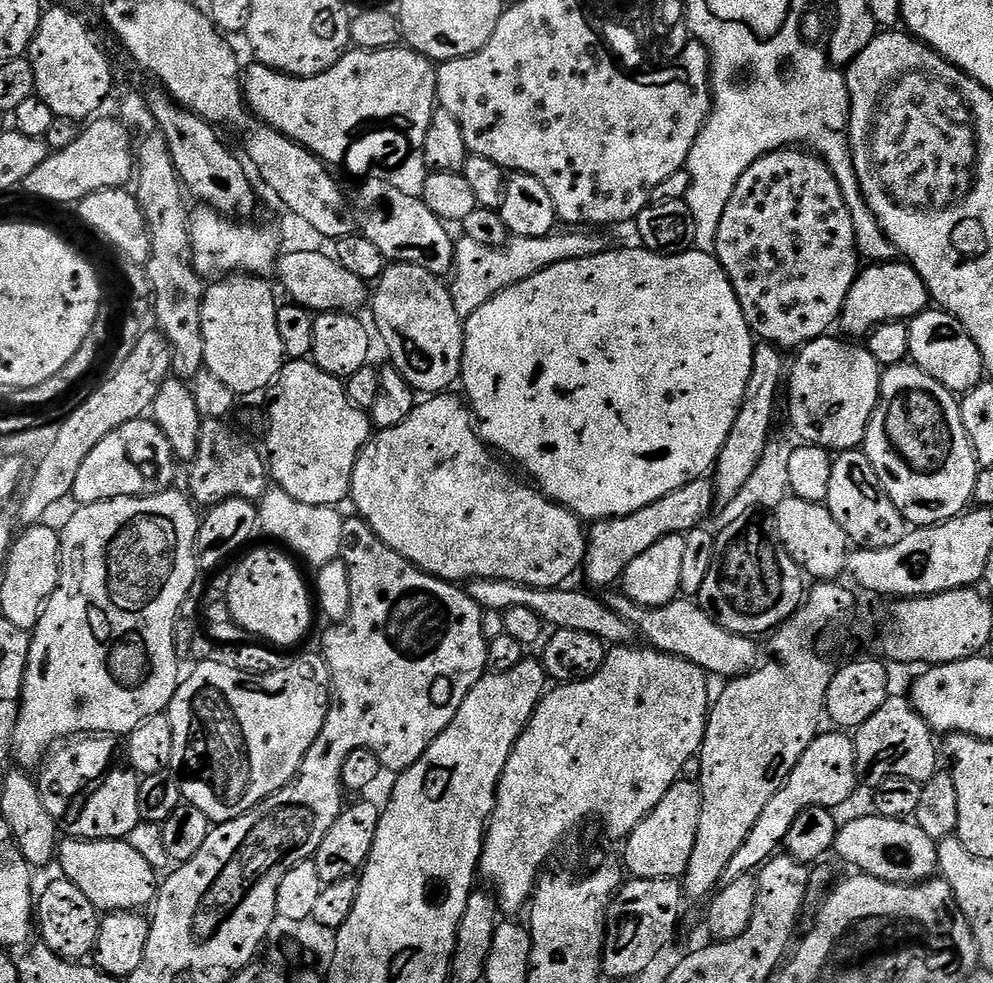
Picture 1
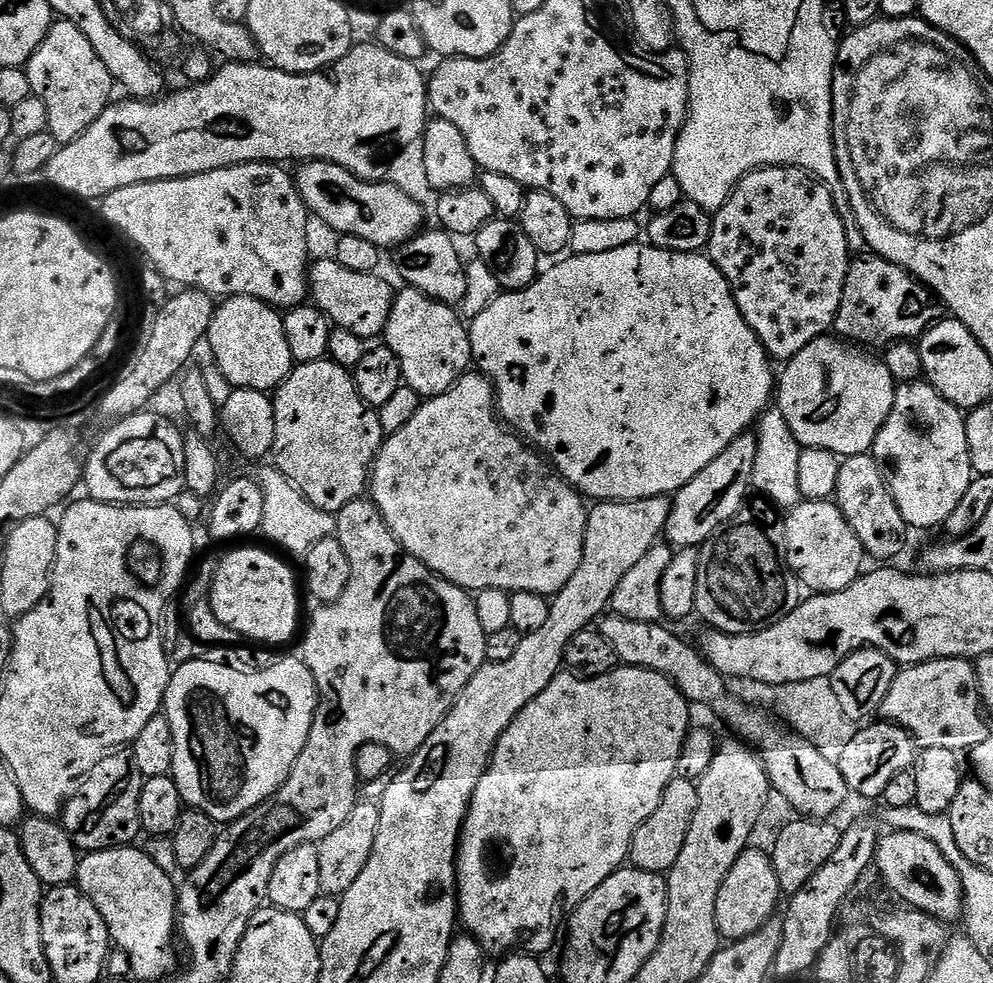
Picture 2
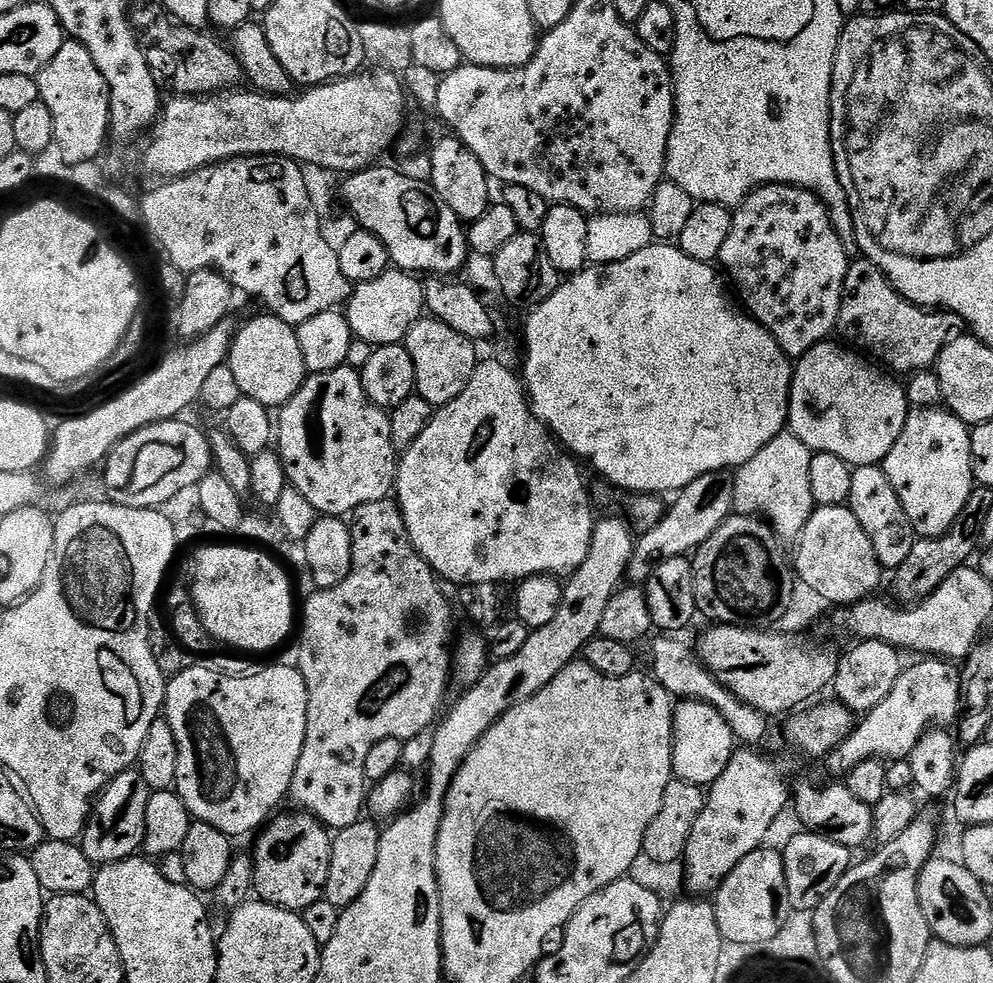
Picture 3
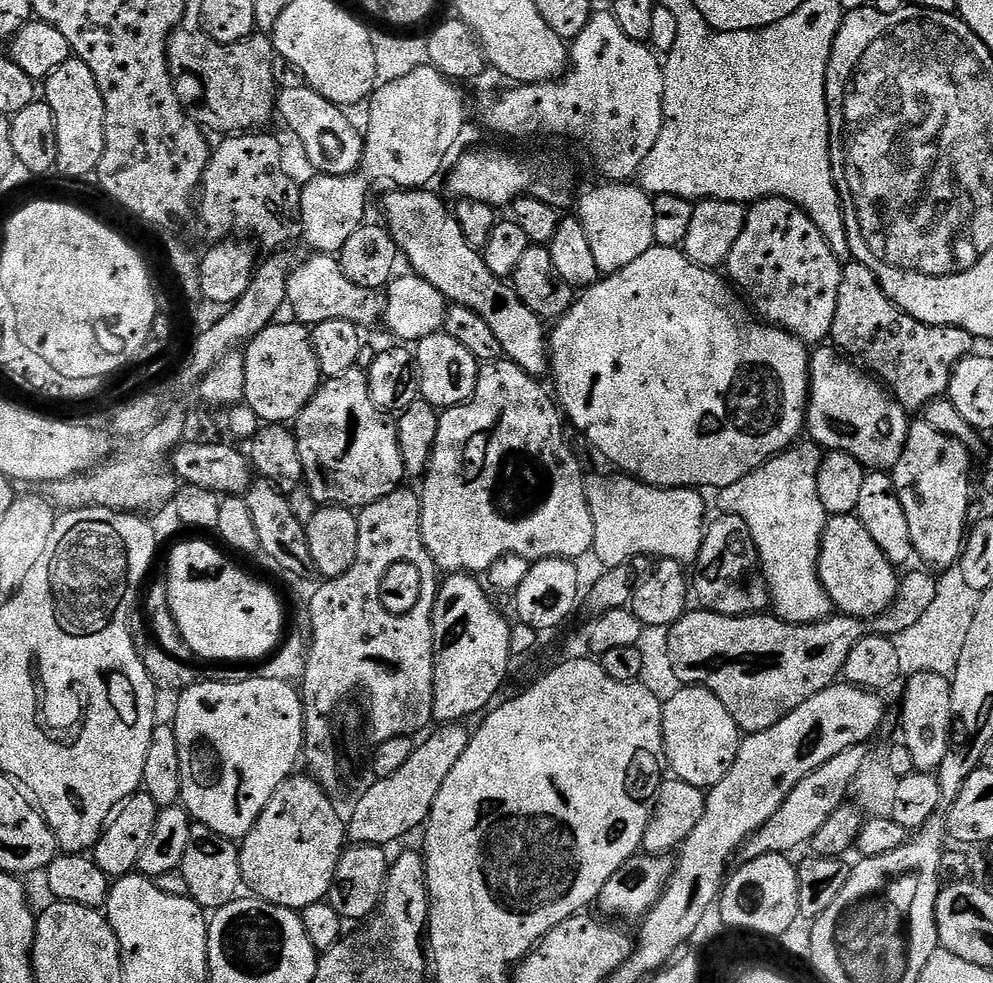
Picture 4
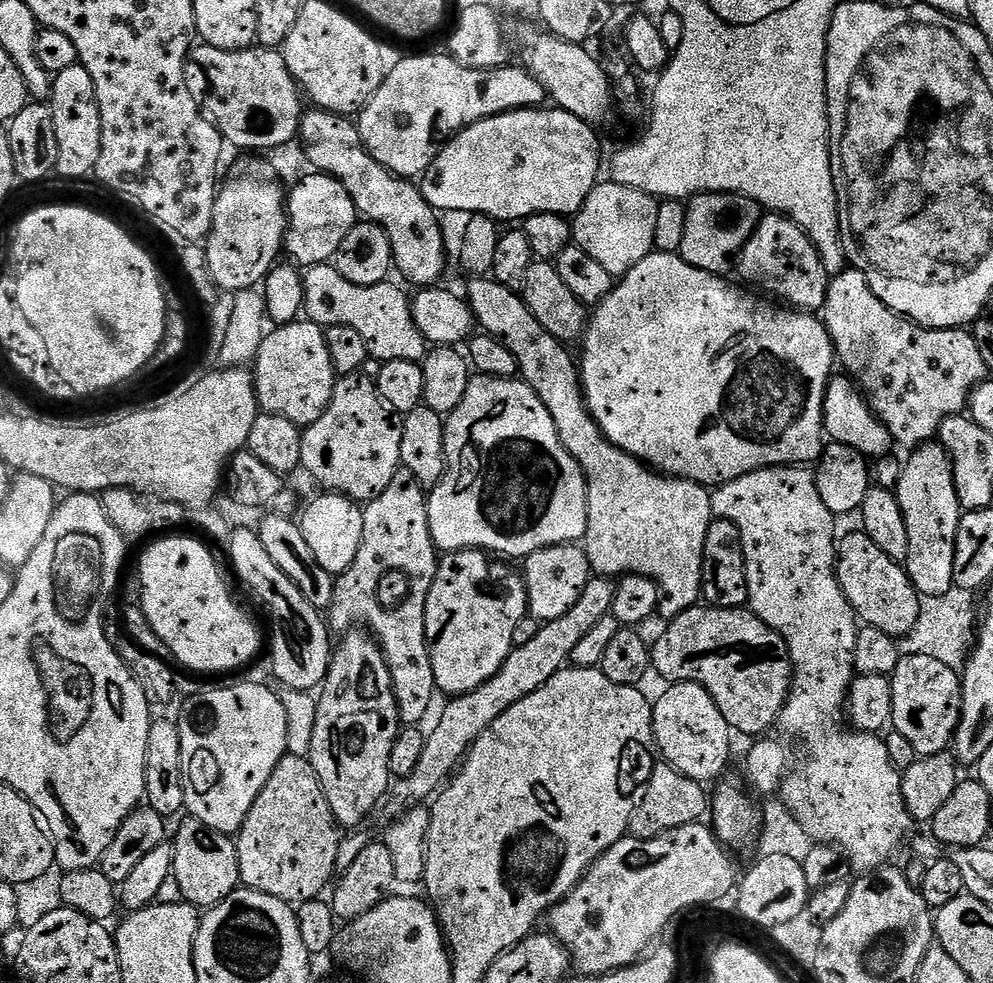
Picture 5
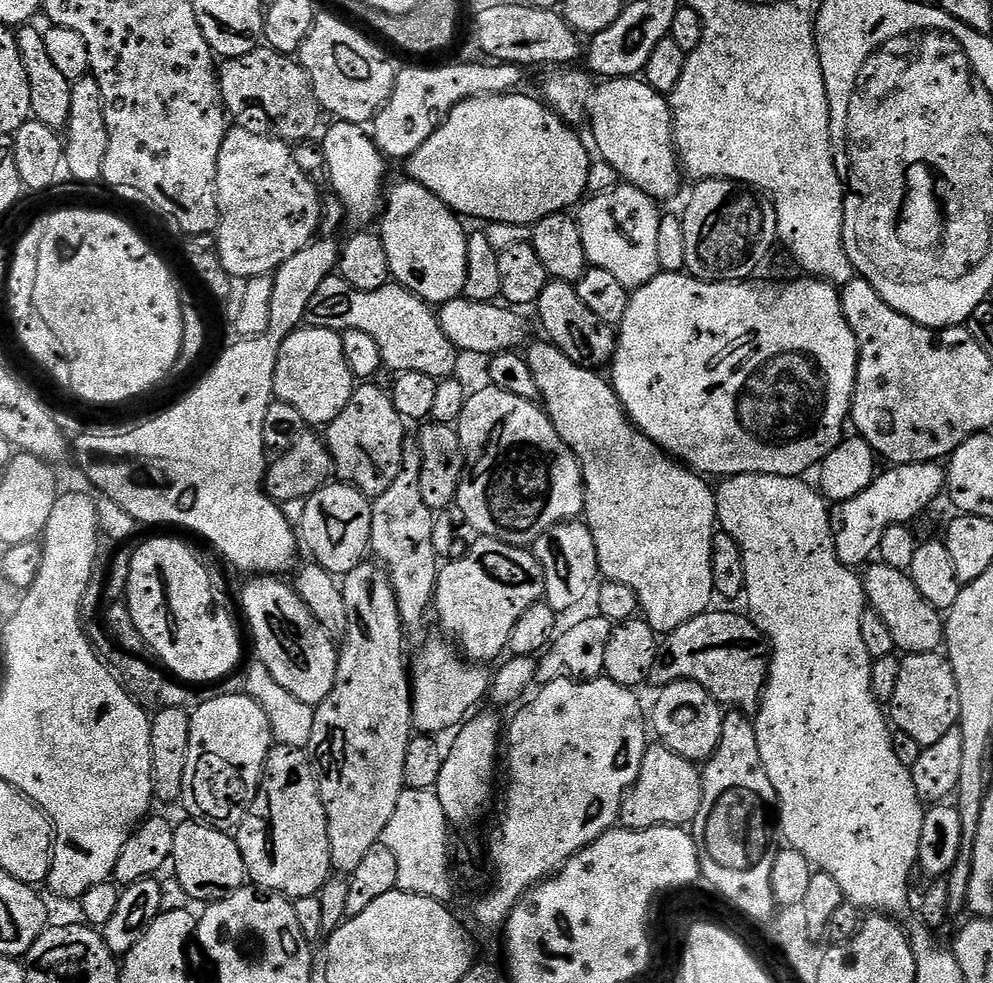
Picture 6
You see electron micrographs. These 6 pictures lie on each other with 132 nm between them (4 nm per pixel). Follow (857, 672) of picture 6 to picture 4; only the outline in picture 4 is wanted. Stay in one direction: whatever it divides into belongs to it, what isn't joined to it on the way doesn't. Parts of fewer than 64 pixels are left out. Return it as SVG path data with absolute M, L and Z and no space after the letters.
M797 442L785 452L771 456L762 466L758 466L746 478L734 482L730 486L719 489L721 513L737 516L746 522L750 530L750 538L756 547L760 559L760 570L768 584L768 599L771 611L788 624L813 624L826 620L833 615L834 605L820 581L816 569L816 560L820 557L820 538L827 524L829 514L818 498L818 466L822 449L815 442Z

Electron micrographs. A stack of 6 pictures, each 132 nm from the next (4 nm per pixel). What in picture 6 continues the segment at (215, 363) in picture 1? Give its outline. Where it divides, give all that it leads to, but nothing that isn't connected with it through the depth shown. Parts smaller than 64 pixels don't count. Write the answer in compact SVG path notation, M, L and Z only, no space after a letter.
M301 326L281 342L278 362L274 370L274 396L275 399L282 402L290 402L290 406L294 406L294 410L298 410L298 414L302 414L305 425L327 426L332 424L334 418L338 418L338 414L342 414L342 410L346 410L357 387L358 381L353 376L350 366L346 362L346 354L342 350L341 333L325 328Z

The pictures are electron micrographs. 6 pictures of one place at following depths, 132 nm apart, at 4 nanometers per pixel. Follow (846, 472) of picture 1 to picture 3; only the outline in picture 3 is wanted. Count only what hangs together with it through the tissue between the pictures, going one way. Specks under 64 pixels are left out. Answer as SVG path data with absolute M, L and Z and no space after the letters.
M871 464L865 468L857 468L850 478L850 494L846 506L862 522L862 530L866 530L866 538L870 538L870 546L874 546L874 554L878 558L881 569L895 570L906 562L914 543L912 523L906 518L906 510L902 510L902 502L890 486L883 467Z

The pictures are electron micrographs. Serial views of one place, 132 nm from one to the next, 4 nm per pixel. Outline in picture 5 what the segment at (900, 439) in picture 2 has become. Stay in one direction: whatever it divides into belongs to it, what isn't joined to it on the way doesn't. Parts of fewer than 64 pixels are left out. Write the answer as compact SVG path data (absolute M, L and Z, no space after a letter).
M939 442L921 444L904 464L900 481L894 485L896 501L902 506L910 550L906 561L908 577L921 597L946 594L954 586L954 550L962 509L954 490L952 459Z

